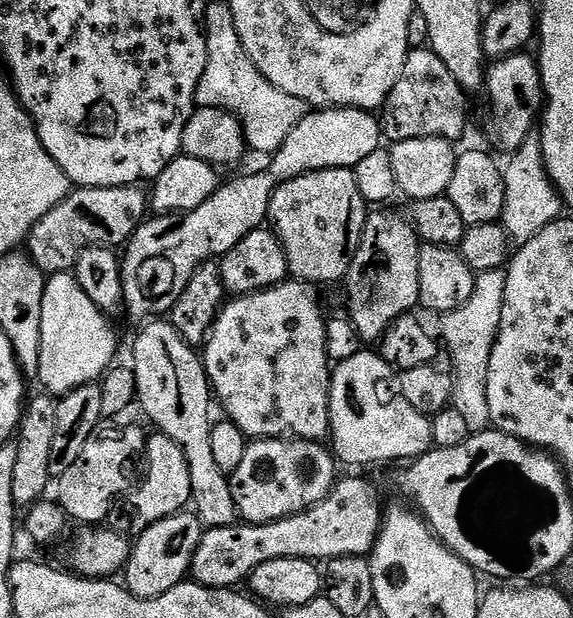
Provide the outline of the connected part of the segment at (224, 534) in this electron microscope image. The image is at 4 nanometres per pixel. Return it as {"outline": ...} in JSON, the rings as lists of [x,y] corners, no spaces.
{"outline":[[[342,478],[324,500],[314,502],[297,515],[288,515],[271,524],[236,521],[229,527],[208,528],[195,549],[191,579],[204,587],[237,589],[255,569],[259,569],[259,565],[279,557],[314,561],[342,559],[348,555],[365,557],[377,544],[382,522],[381,495],[376,485],[365,479]]]}

